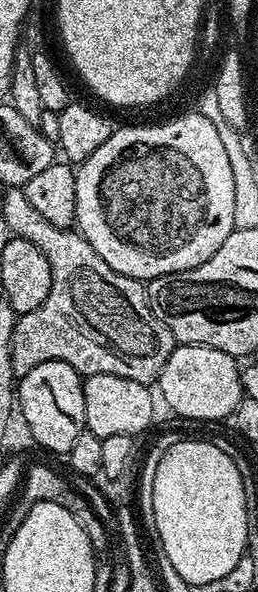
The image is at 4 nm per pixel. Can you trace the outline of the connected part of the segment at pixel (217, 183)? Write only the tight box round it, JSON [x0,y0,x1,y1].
[75,112,235,280]

